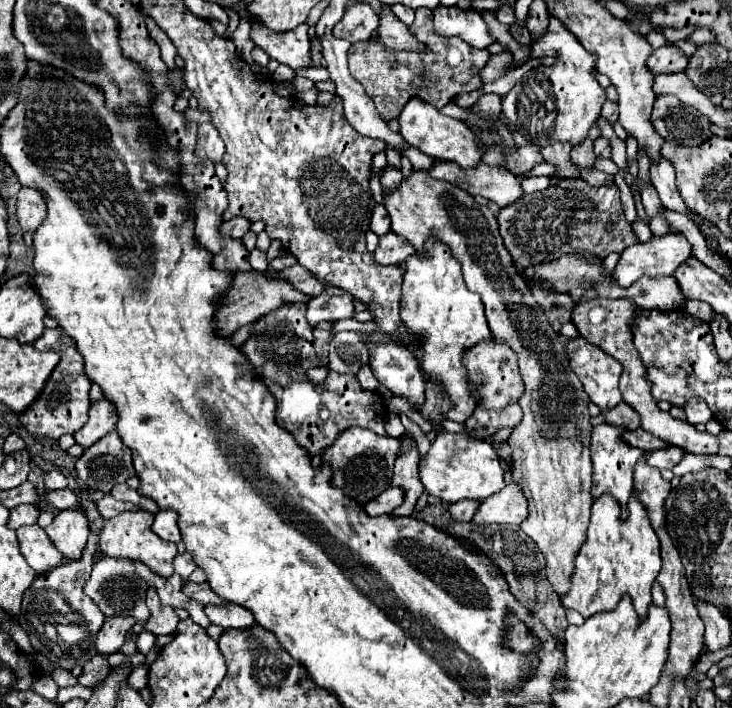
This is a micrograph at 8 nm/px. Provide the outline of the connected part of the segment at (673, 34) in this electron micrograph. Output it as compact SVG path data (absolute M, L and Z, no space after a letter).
M691 25L691 27L683 27L683 29L665 29L663 33L665 33L665 37L667 37L669 41L679 41L679 39L687 39L695 29L697 29L697 27Z

